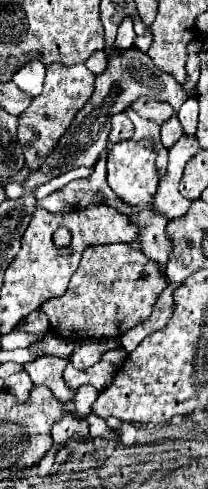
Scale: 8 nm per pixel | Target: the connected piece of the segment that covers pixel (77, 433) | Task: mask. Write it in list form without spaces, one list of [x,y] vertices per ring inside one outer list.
[[[62,409],[62,419],[53,425],[51,434],[53,441],[62,443],[67,443],[74,437],[88,437],[88,423],[84,419],[76,419],[72,413]]]

